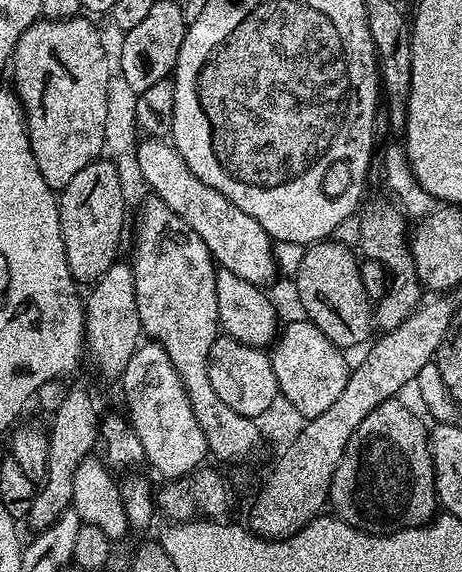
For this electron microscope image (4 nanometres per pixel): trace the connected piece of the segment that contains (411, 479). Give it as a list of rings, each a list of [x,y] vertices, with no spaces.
[[[394,398],[383,401],[354,430],[347,442],[342,462],[331,482],[329,504],[336,517],[358,530],[371,534],[391,534],[393,531],[426,525],[438,511],[435,492],[435,469],[432,466],[428,427],[403,403]]]

